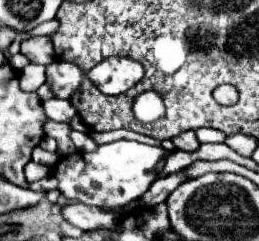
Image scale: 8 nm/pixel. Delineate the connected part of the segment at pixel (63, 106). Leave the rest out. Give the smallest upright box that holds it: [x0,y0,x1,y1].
[42,99,76,123]

